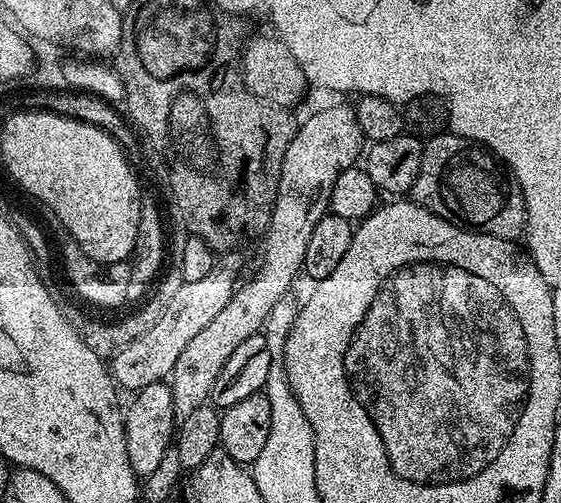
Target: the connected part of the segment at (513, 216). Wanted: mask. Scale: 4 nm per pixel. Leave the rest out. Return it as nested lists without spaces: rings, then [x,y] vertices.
[[[442,133],[424,140],[423,165],[419,165],[419,177],[415,177],[411,199],[431,213],[443,217],[447,222],[456,223],[471,231],[479,231],[482,235],[517,241],[522,238],[527,227],[527,204],[521,192],[520,182],[514,179],[486,148],[474,143],[472,139],[465,139],[462,135]]]

